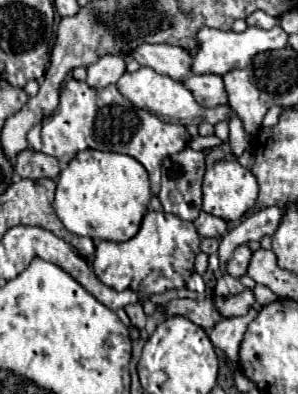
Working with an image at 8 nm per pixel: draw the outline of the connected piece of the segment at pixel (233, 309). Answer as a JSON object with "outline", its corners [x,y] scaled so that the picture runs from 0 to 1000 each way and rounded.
{"outline":[[[822,731],[809,746],[795,746],[782,756],[728,756],[721,751],[721,772],[728,772],[748,807],[815,802],[856,772],[856,746],[842,731]]]}

